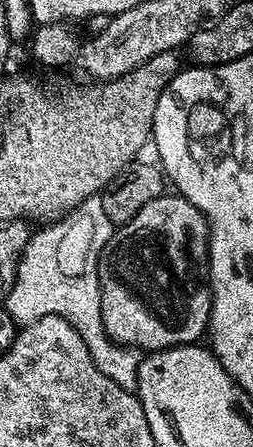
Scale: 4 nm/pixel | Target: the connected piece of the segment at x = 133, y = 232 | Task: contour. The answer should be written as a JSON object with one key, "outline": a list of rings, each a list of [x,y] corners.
{"outline":[[[178,193],[160,195],[150,201],[146,209],[138,209],[130,221],[113,230],[100,254],[98,277],[102,293],[102,325],[106,325],[106,333],[115,343],[151,353],[165,351],[167,347],[185,347],[187,343],[199,344],[205,338],[212,312],[212,285],[206,274],[207,241],[207,219]]]}

